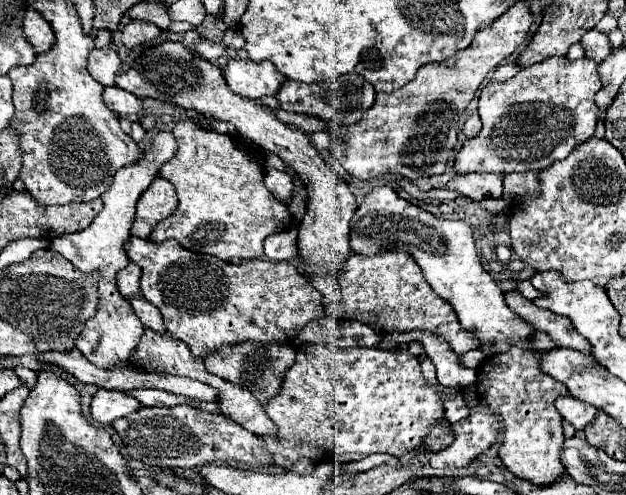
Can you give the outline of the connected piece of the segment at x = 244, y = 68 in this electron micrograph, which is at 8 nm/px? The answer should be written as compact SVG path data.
M228 60L222 74L232 92L250 100L274 96L282 82L286 82L270 60L260 64L254 64L252 60Z

